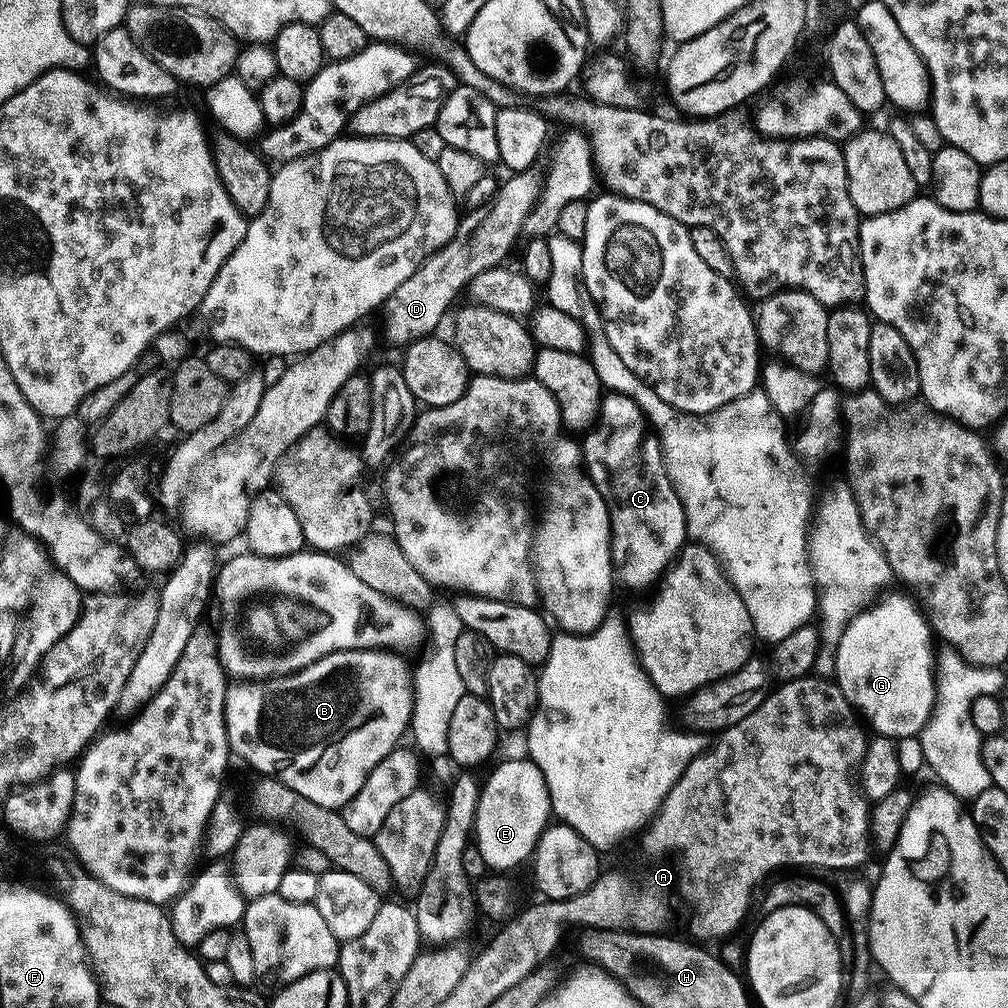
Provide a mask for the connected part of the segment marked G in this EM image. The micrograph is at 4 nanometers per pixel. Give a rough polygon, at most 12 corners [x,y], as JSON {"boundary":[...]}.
{"boundary":[[881,595],[834,679],[875,735],[919,737],[938,689],[921,605]]}

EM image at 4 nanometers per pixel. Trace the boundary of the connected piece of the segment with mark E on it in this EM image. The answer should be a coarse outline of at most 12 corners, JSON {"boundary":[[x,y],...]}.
{"boundary":[[524,756],[481,785],[473,828],[482,860],[510,872],[535,853],[551,812]]}

